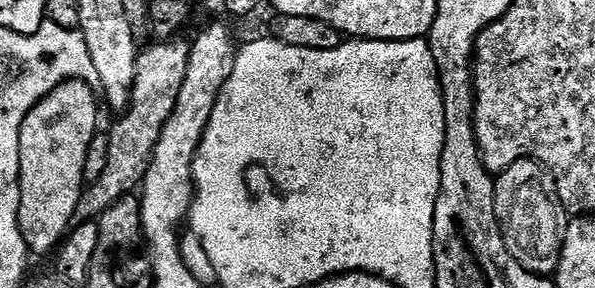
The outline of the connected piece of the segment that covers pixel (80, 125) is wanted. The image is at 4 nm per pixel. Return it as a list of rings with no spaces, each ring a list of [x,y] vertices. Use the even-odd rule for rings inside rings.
[[[65,80],[56,90],[31,110],[24,118],[24,126],[20,134],[20,210],[18,221],[24,234],[26,247],[31,253],[46,256],[55,251],[66,239],[78,215],[78,203],[82,197],[84,174],[84,158],[88,154],[88,146],[98,128],[98,100],[94,97],[91,85],[84,80]]]

